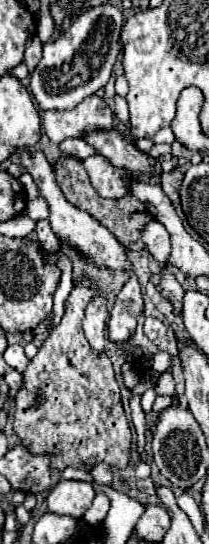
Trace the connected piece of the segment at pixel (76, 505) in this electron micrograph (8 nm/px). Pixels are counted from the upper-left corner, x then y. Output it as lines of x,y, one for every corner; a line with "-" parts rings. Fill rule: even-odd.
60,481
48,495
48,511
56,515
68,515
80,519
90,509
94,499
94,487
84,481

